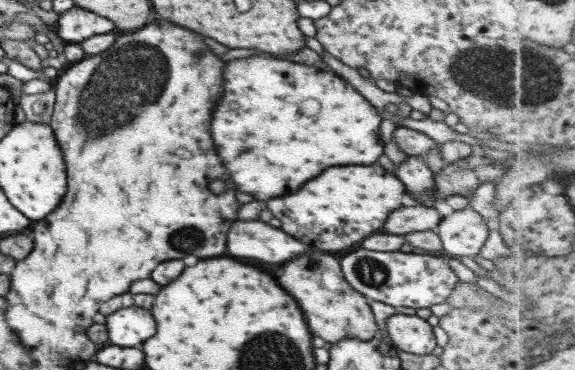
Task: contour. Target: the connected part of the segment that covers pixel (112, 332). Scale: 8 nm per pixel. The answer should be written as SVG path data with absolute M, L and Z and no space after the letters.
M126 307L106 317L107 338L112 345L136 347L154 335L154 319L148 309Z

